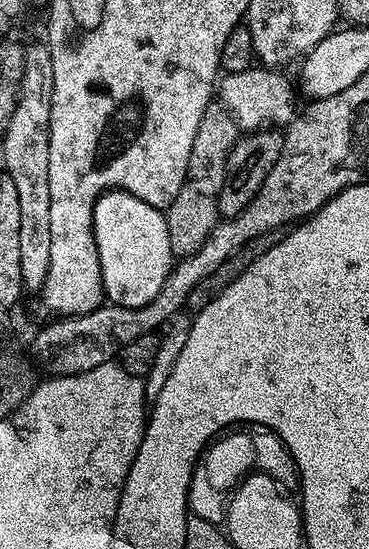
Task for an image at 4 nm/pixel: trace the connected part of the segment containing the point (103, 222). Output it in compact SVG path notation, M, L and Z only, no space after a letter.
M114 189L96 200L92 234L98 247L105 298L122 307L146 307L146 303L162 291L162 283L166 283L174 264L167 216L150 207L150 203L142 203L142 199Z

